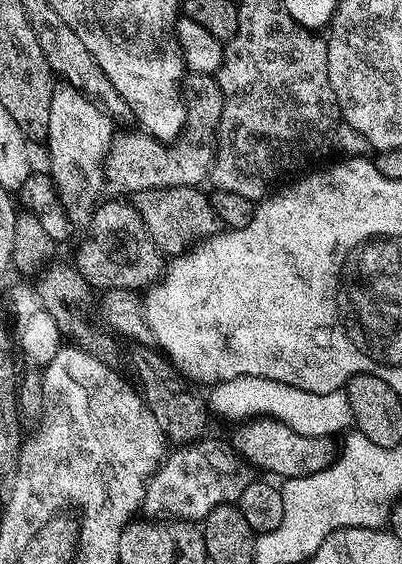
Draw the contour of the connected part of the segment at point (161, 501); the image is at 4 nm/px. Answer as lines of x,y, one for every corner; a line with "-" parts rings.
207,441
180,445
164,457
143,494
141,510
148,519
199,524
213,508
238,503
249,481
248,475
243,475
244,467
234,457
231,459
221,447

